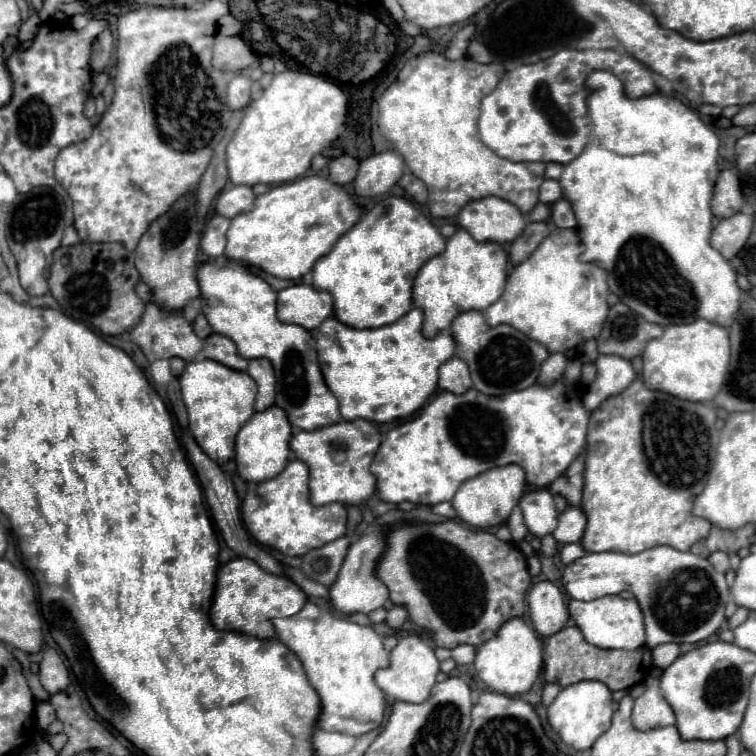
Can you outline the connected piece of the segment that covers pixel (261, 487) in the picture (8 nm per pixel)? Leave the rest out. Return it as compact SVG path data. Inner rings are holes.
M293 459L273 479L255 483L247 489L241 504L241 517L252 539L262 547L271 547L283 555L305 555L325 543L331 543L345 535L347 511L343 503L329 503L315 507L309 503L309 471L305 463Z

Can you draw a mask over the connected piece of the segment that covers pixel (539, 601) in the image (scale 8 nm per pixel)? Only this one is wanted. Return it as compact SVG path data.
M551 581L535 583L529 591L527 603L531 623L541 637L547 639L565 627L569 619L567 597Z

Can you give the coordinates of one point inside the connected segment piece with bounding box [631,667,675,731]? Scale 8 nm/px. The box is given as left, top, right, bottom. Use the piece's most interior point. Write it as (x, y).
(650, 711)

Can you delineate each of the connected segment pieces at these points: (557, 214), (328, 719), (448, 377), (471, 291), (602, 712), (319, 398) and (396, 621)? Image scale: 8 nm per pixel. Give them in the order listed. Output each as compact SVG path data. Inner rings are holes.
M559 199L551 205L551 221L555 223L555 227L567 227L567 229L573 229L577 225L573 209L567 199Z
M311 601L297 615L273 621L273 627L277 639L303 663L307 679L321 699L317 729L361 735L383 723L385 693L373 681L375 671L389 665L389 653L383 647L381 635L371 627L335 617L329 609L321 609Z
M451 357L439 367L439 387L451 393L465 393L471 387L469 369L463 359Z
M457 229L455 235L451 239L447 239L447 249L441 255L429 259L419 269L419 273L415 277L415 283L413 283L413 305L419 307L425 315L423 337L433 339L439 331L447 331L451 321L459 313L465 313L465 311L471 311L471 309L485 311L489 305L493 305L493 301L497 301L497 297L501 297L501 293L505 289L507 263L509 263L509 257L499 243L479 243L465 229Z
M579 681L561 689L555 701L547 707L547 721L551 729L573 749L585 751L589 749L605 729L609 729L609 721L613 715L613 699L611 691L601 681Z
M227 261L221 267L217 267L213 263L203 263L197 269L197 281L199 281L201 295L205 299L215 297L219 301L217 307L205 307L203 309L203 315L207 317L209 325L213 327L213 331L219 333L219 335L223 335L223 337L229 337L235 343L237 353L241 357L245 357L245 359L269 359L271 361L275 377L277 377L277 389L279 389L275 405L281 407L287 413L289 423L291 423L293 429L311 431L311 429L327 427L327 425L333 425L333 423L341 421L339 401L329 391L329 387L325 385L325 379L323 379L319 363L317 363L315 339L311 337L311 333L307 329L303 329L299 325L285 325L285 323L277 321L277 315L275 315L275 295L277 293L261 277L249 273L245 269L245 265L241 265L237 261Z
M393 607L389 613L387 613L387 619L385 619L385 623L393 629L393 631L397 631L397 629L401 629L401 625L407 621L407 613L405 613L405 609L401 609L401 607Z

